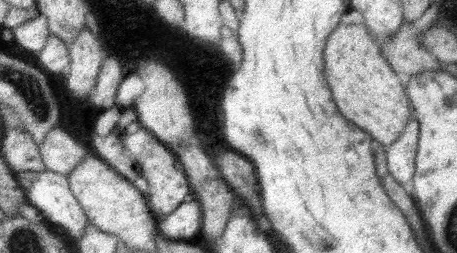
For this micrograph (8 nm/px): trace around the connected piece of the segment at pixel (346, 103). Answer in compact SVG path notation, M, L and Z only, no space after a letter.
M340 23L326 39L324 47L324 77L338 111L364 129L370 139L388 147L394 143L412 119L412 107L406 97L402 81L388 67L380 45L364 25Z

